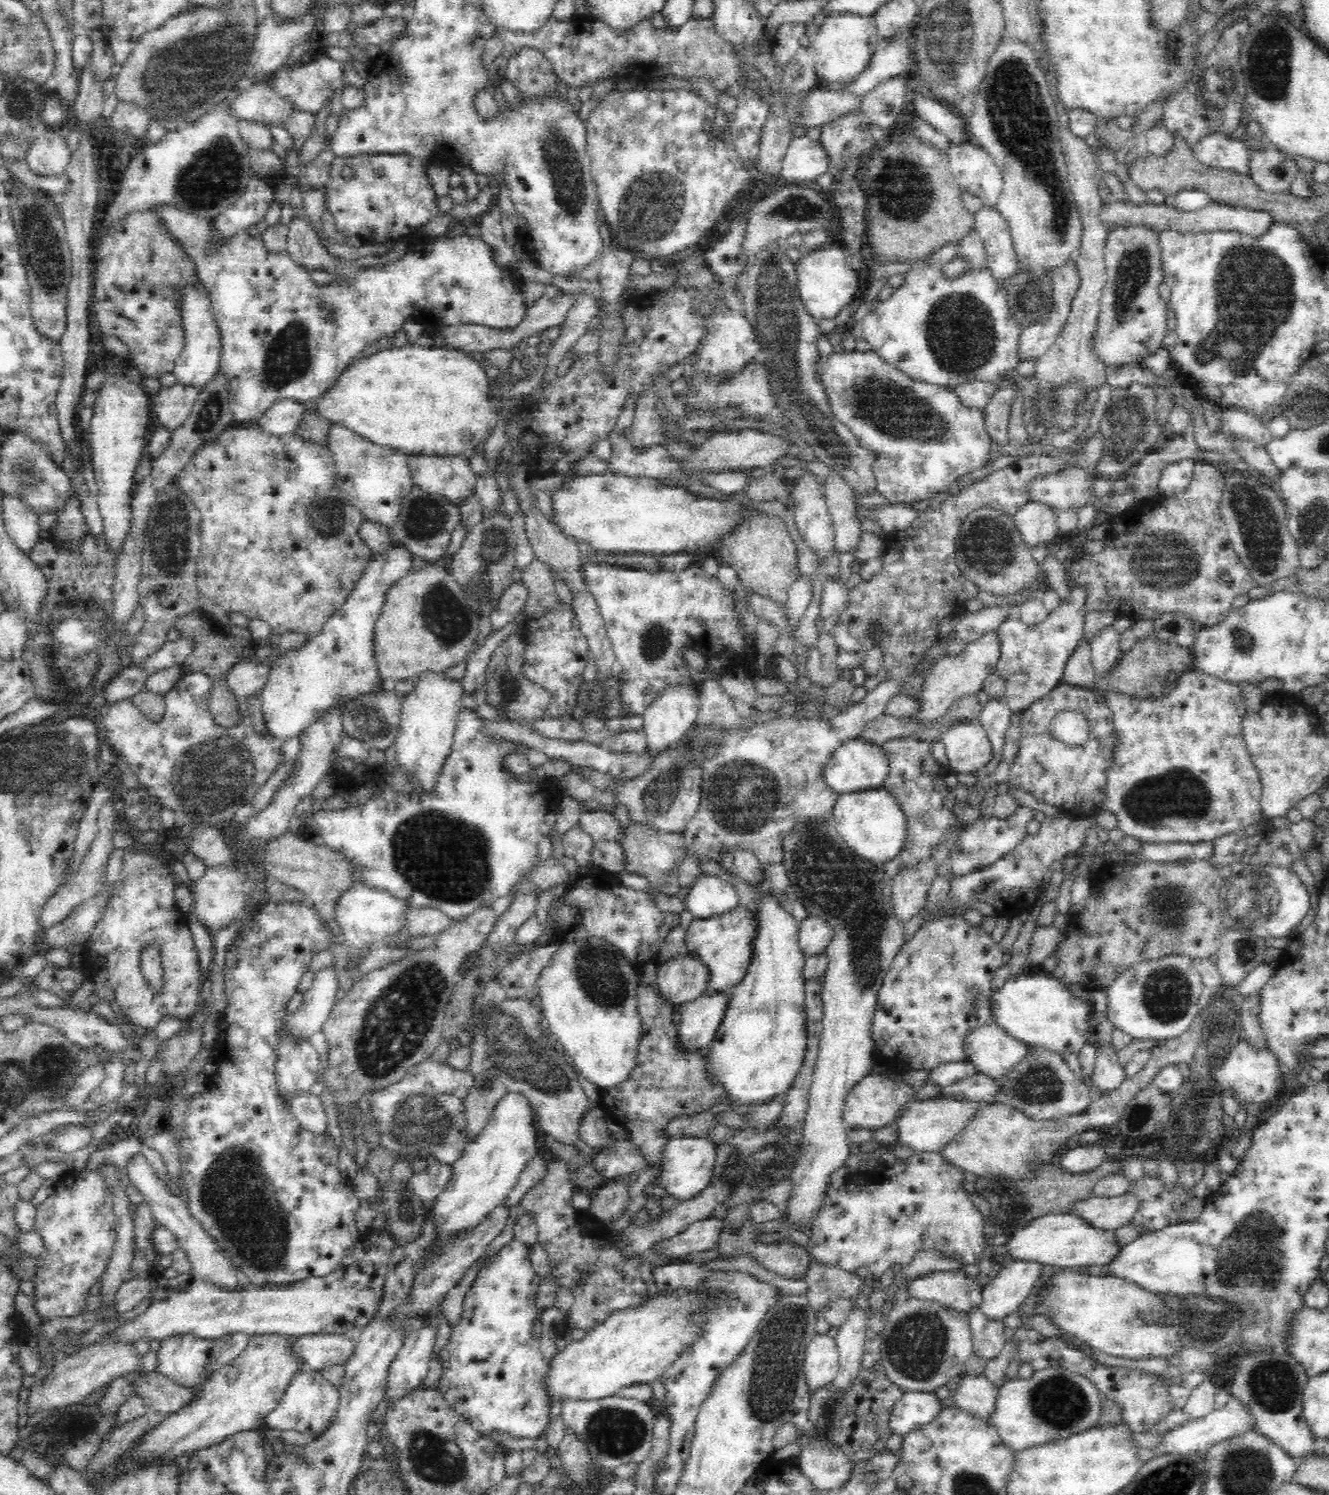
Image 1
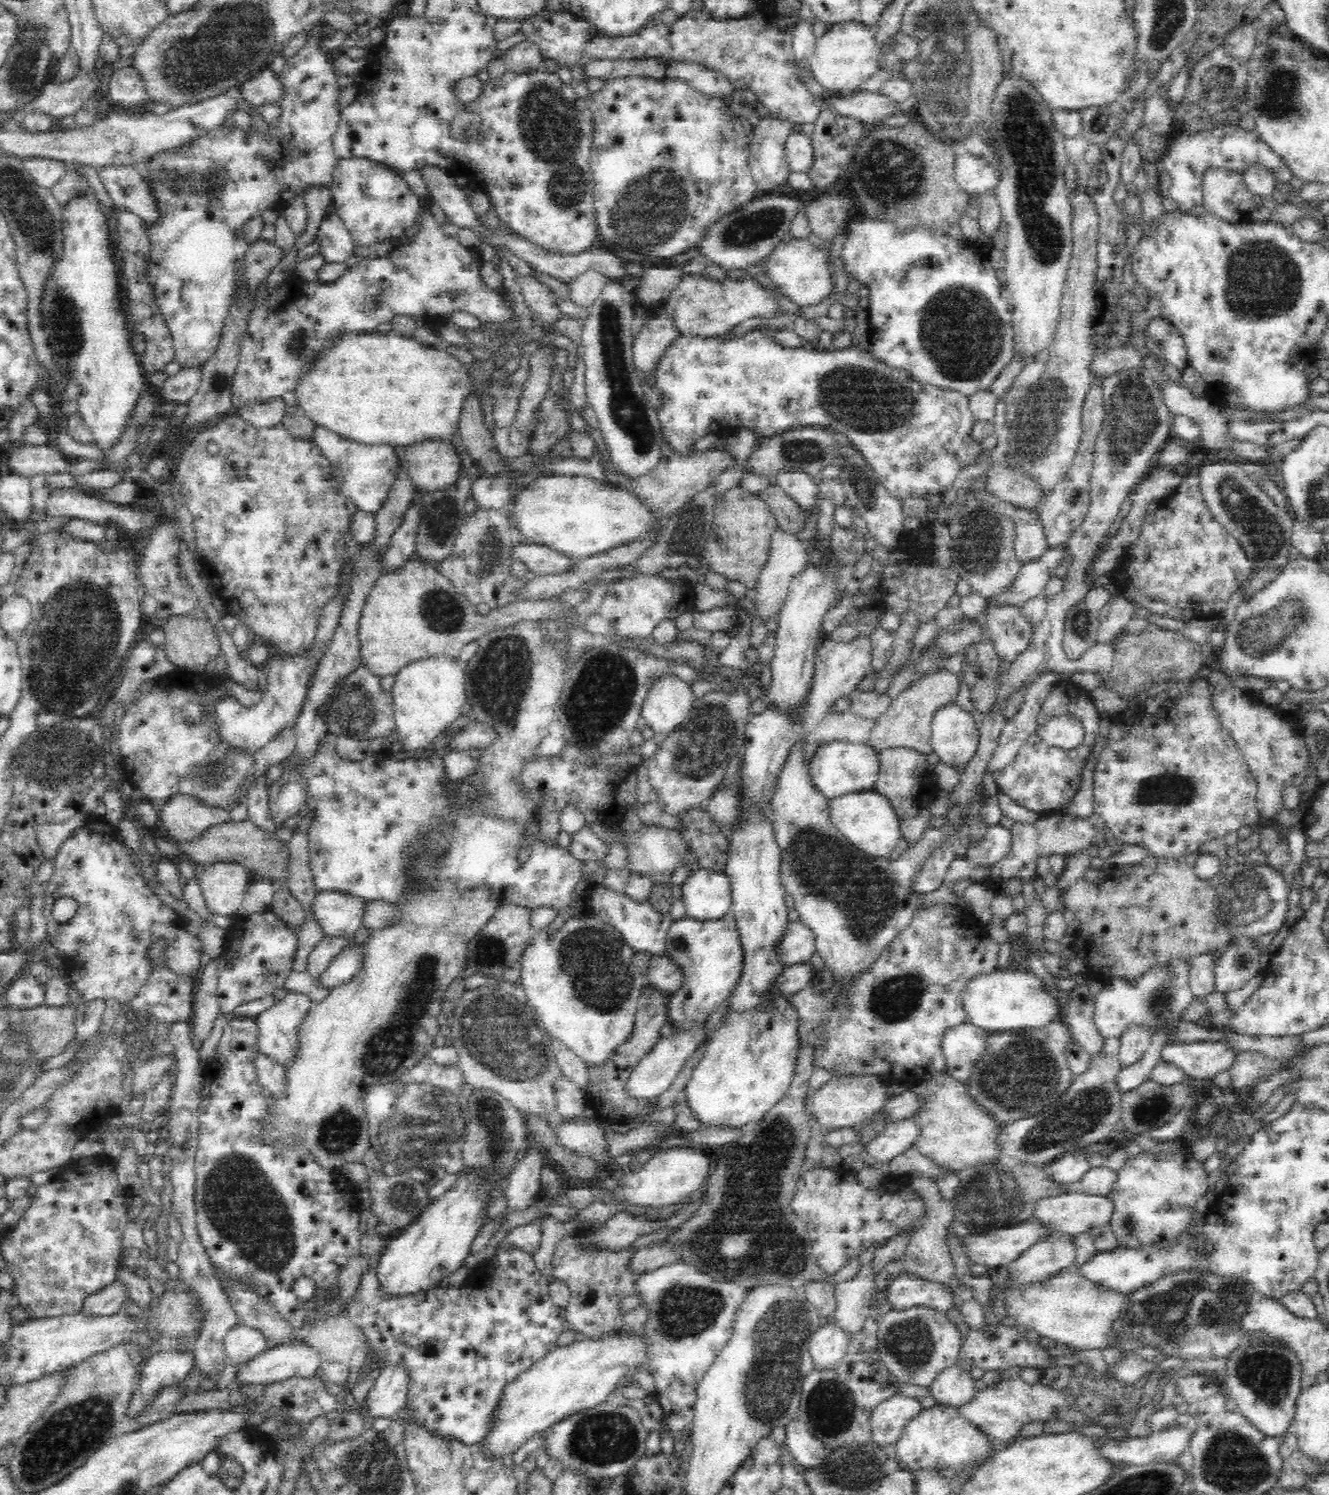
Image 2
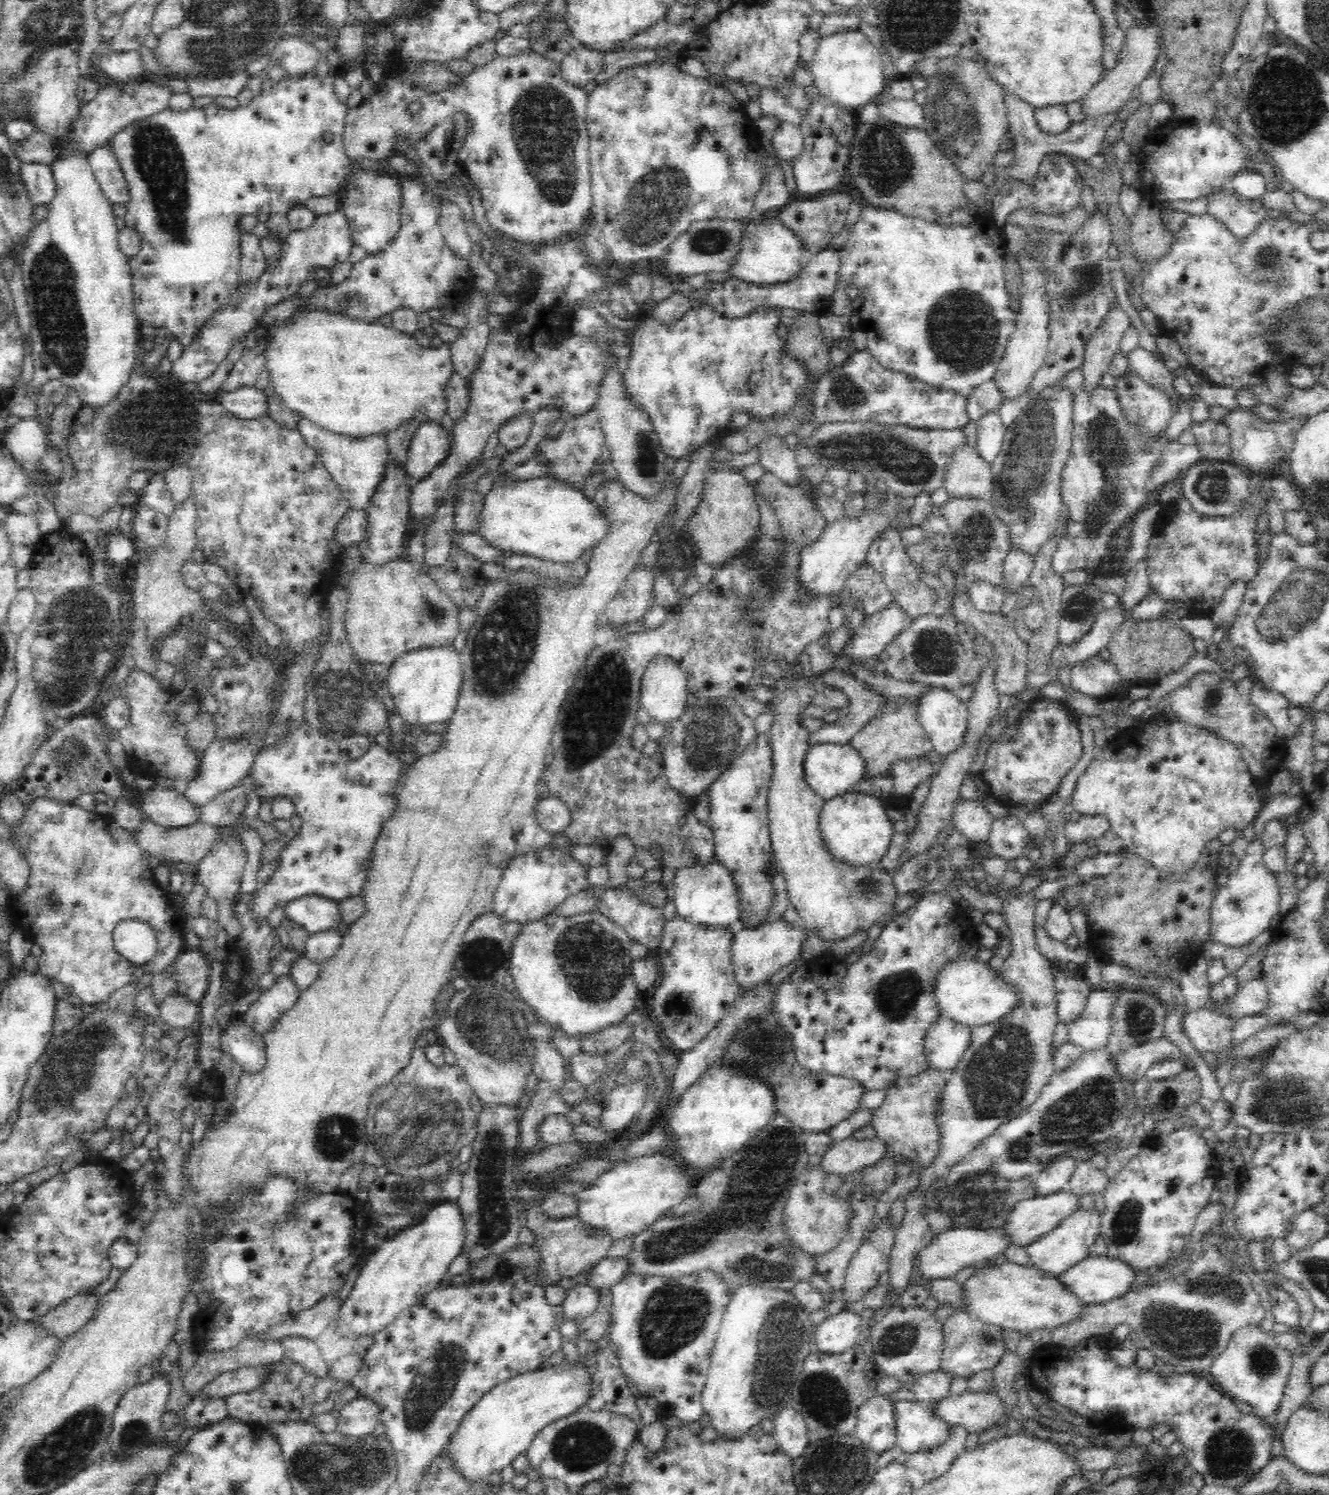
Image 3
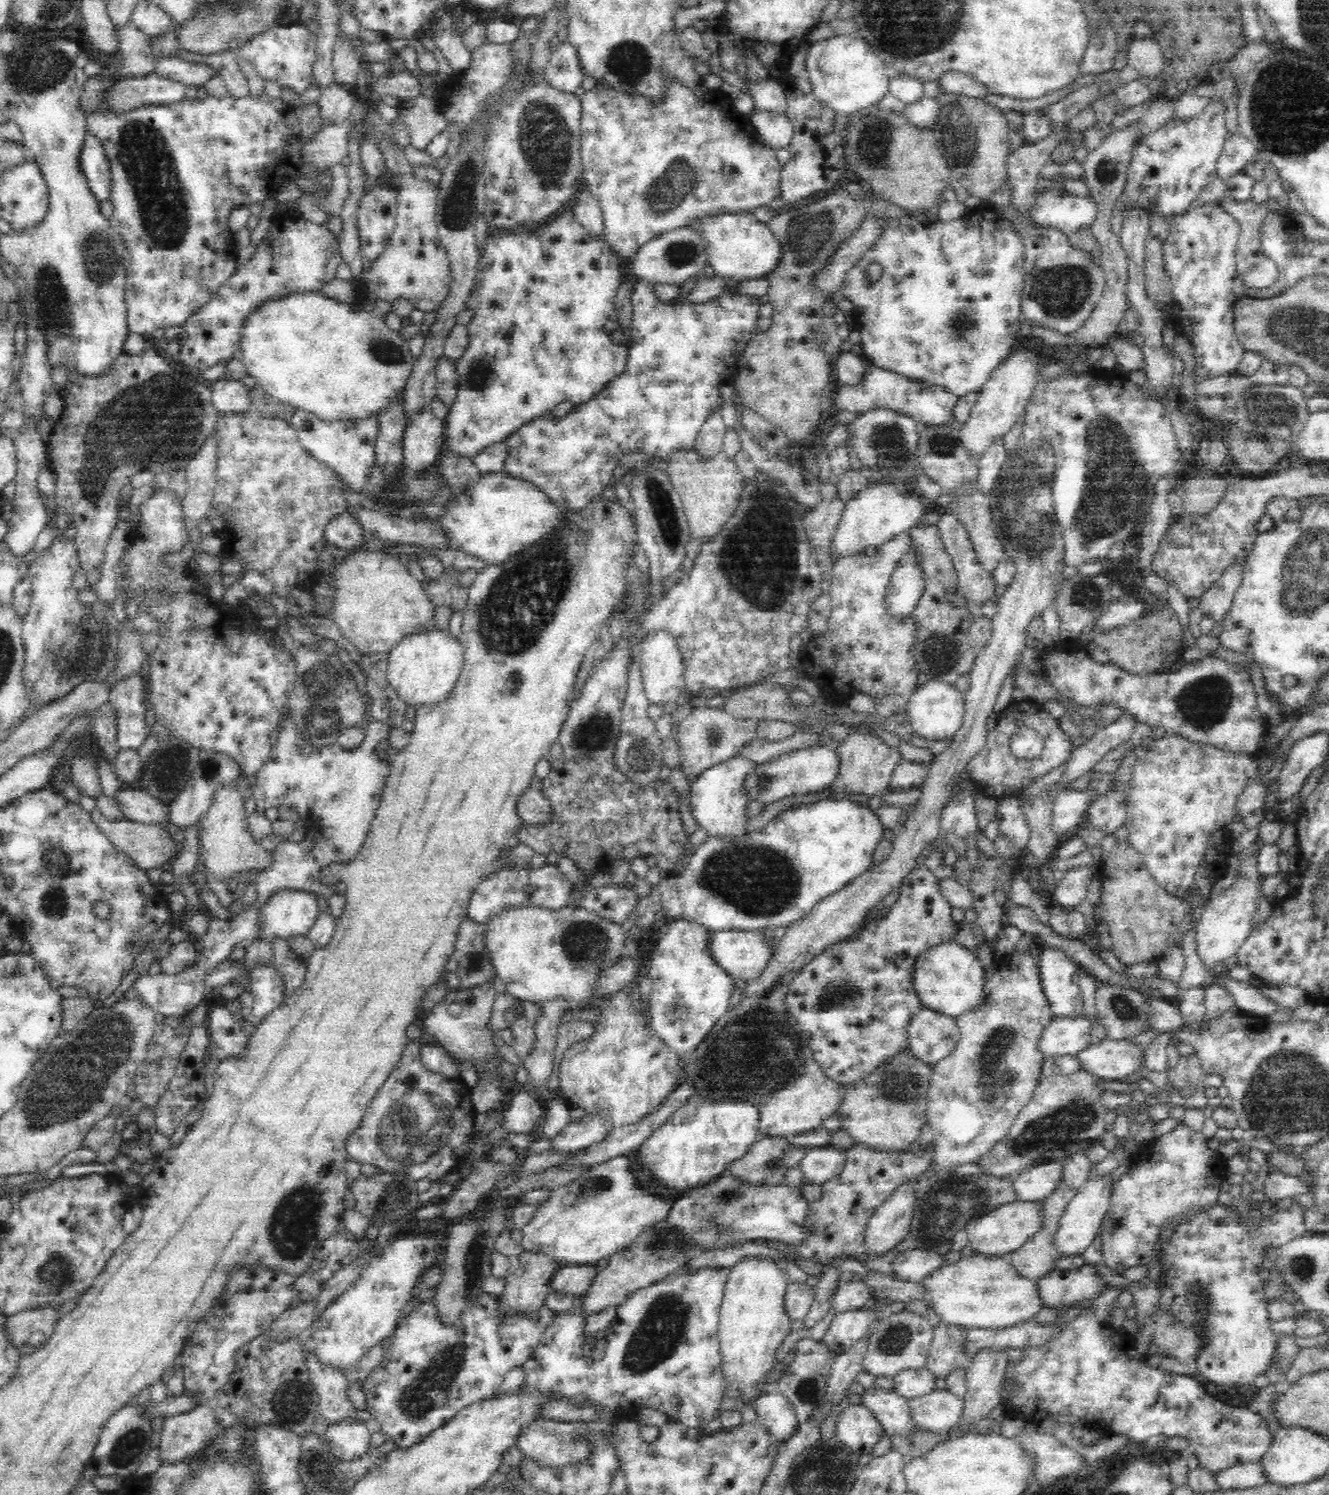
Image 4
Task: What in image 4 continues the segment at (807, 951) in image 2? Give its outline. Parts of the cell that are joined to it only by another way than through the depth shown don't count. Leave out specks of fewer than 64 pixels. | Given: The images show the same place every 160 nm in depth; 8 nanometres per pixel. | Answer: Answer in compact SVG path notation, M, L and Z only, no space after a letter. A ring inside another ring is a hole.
M708 931L703 948L714 964L732 978L750 978L766 964L769 945L760 934Z

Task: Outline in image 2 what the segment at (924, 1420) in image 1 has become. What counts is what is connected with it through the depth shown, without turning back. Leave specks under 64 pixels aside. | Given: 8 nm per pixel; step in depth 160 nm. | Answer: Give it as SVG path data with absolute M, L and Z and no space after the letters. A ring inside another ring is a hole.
M895 1394L878 1403L868 1410L868 1435L874 1444L886 1447L887 1444L895 1444L906 1420L922 1407L915 1398Z

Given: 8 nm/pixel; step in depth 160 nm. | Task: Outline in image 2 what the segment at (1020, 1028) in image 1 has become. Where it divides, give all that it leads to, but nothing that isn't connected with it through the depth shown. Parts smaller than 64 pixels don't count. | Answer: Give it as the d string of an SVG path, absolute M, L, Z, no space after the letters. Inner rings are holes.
M1013 967L1009 971L978 972L964 982L958 998L964 1010L964 1020L968 1024L987 1030L1038 1027L1048 1022L1053 1015L1062 1018L1059 1000L1049 996L1049 989L1024 967Z

